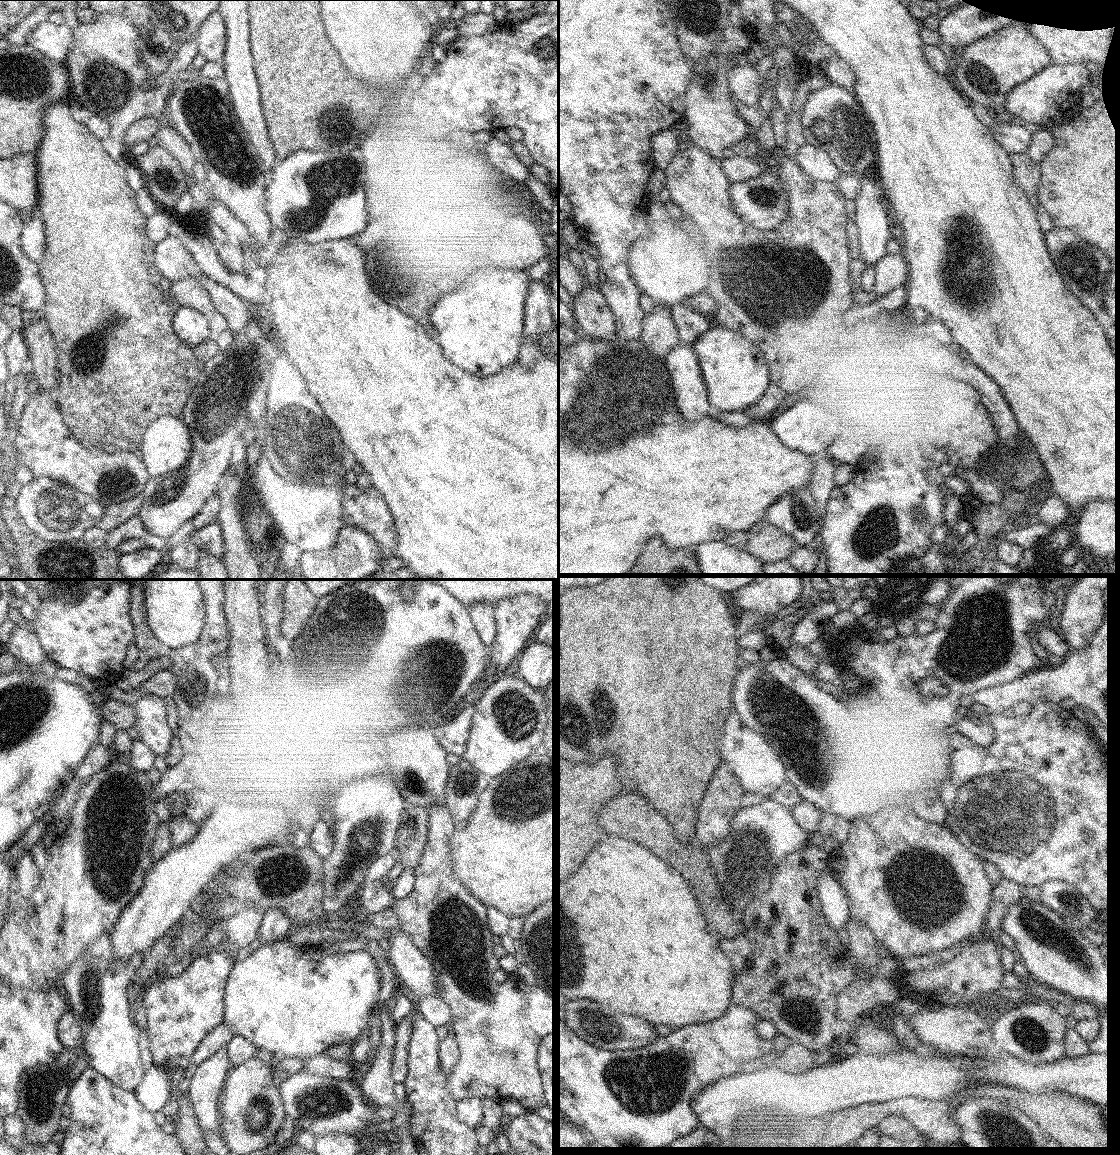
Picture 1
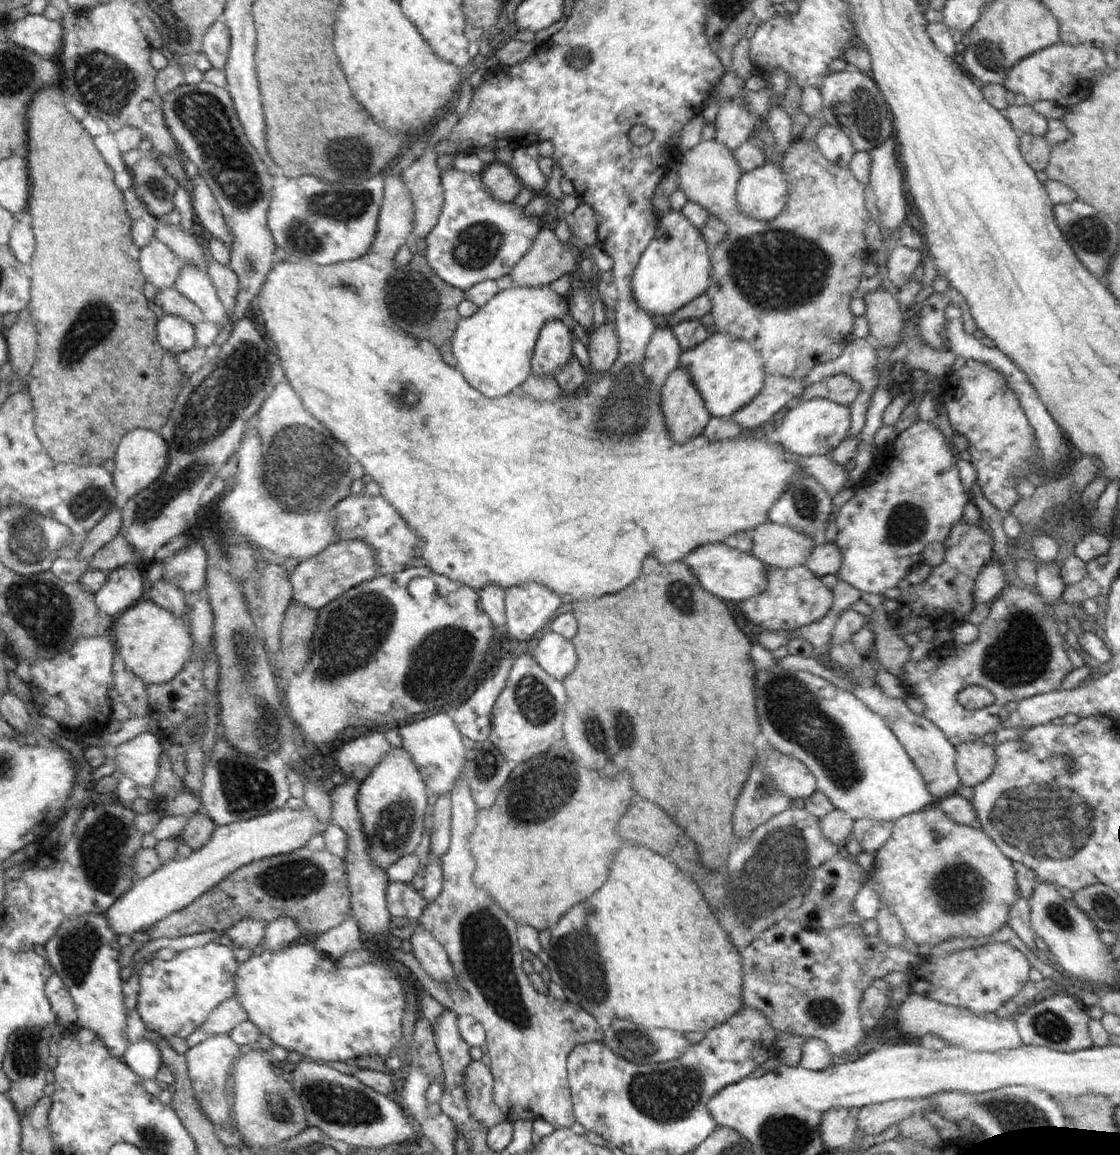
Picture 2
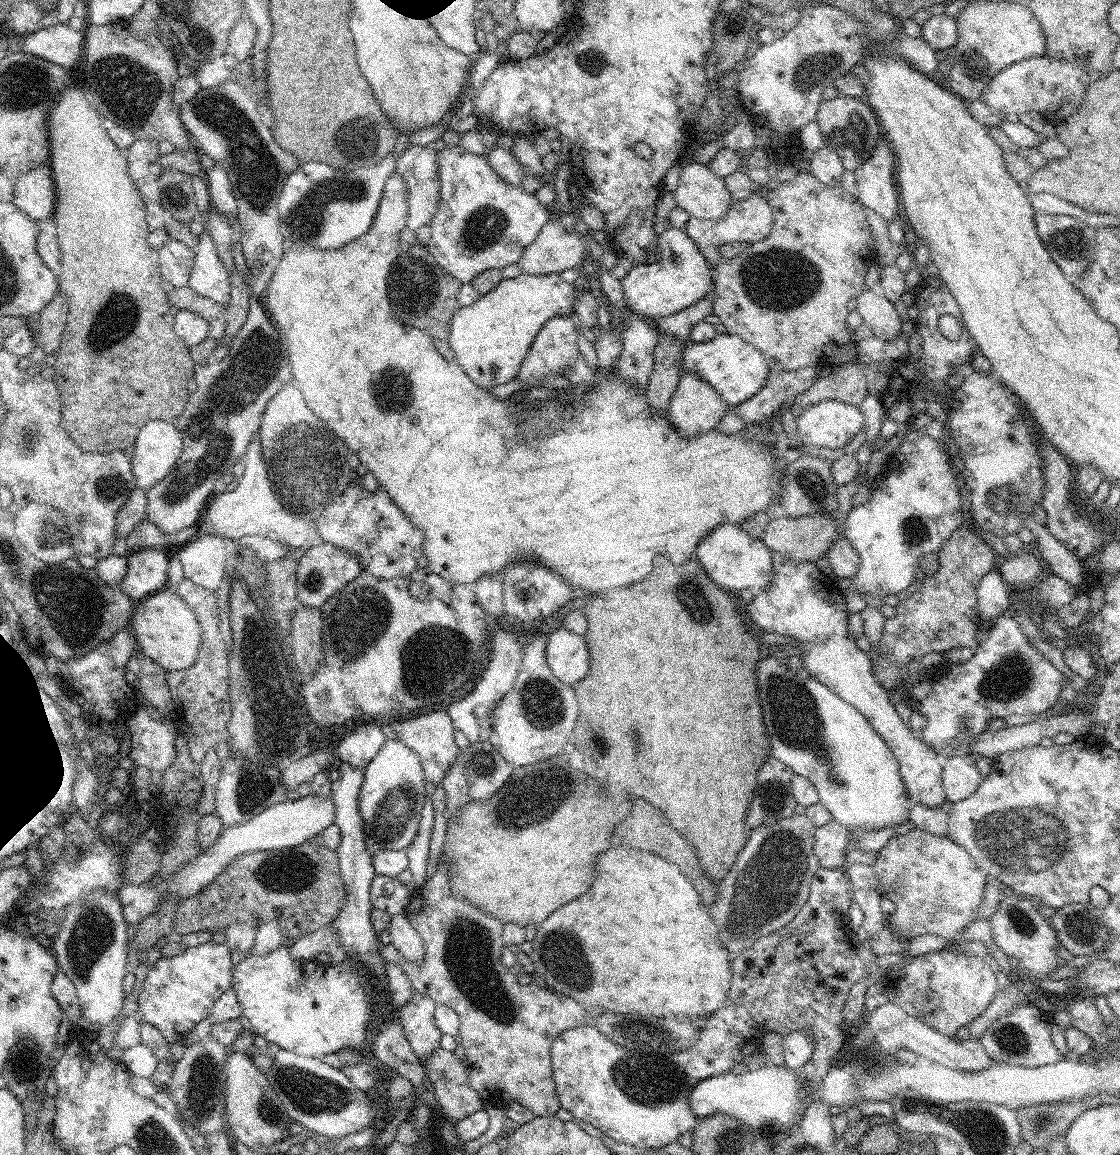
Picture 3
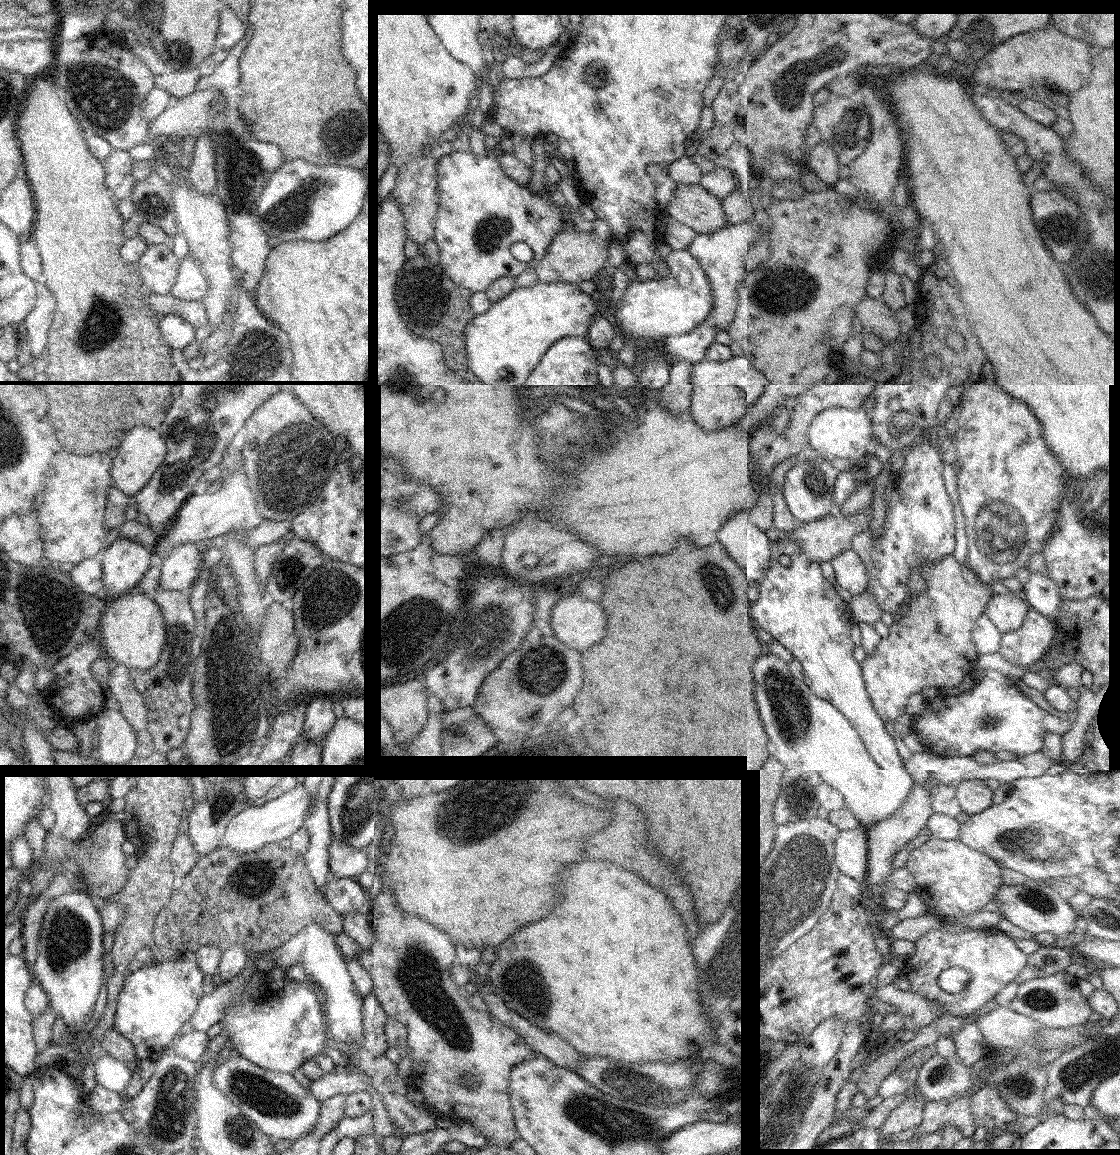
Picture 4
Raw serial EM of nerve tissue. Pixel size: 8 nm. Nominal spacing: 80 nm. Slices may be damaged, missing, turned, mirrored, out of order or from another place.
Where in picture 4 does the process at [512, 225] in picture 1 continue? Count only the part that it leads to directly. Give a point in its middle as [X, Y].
[575, 258]

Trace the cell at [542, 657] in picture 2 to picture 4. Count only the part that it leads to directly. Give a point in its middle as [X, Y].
[580, 623]

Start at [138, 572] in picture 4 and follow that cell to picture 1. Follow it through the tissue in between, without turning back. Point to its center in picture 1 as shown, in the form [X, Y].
[136, 566]

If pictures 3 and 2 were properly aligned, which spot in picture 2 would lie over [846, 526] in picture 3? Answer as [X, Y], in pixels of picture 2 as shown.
[837, 524]

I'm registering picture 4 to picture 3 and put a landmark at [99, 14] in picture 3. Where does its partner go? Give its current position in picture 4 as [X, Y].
[72, 22]

